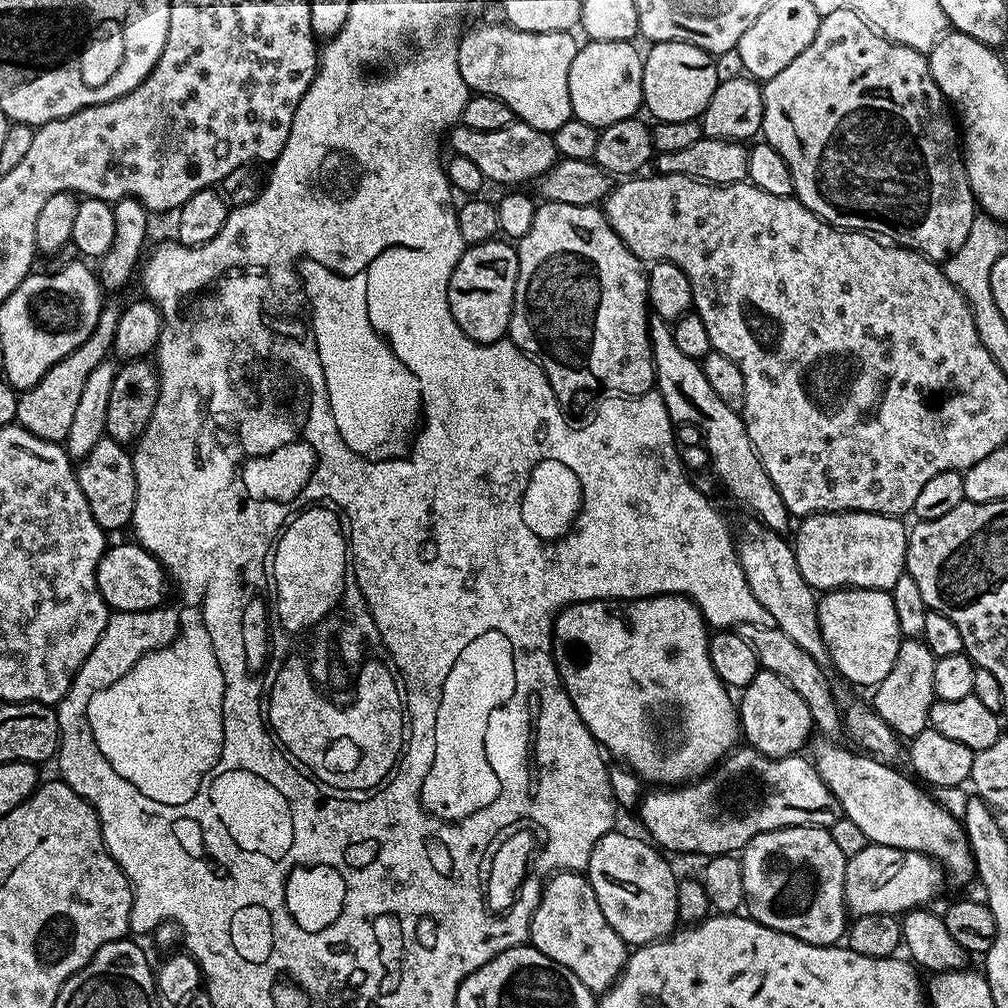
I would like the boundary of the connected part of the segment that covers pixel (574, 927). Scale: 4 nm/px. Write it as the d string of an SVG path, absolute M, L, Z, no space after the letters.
M557 872L548 877L528 934L531 947L566 966L594 994L603 994L615 984L630 955L629 945L606 922L606 914L594 898L594 886L580 872Z

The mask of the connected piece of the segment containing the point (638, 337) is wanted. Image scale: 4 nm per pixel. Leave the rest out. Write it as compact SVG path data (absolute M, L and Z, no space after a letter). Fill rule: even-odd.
M544 202L539 205L534 214L534 222L529 232L518 241L518 282L512 307L512 321L508 327L508 336L521 353L527 354L543 368L548 376L550 386L558 398L560 407L568 410L575 402L576 396L583 392L596 392L599 388L608 394L622 396L643 396L645 392L653 391L656 383L656 367L652 361L652 338L650 335L650 309L648 306L648 273L645 265L624 245L624 240L612 228L612 223L603 211L596 206L570 206L566 202Z

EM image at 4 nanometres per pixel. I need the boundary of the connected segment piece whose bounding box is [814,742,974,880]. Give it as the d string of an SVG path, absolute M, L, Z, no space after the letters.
M836 742L820 743L824 744L817 746L814 755L818 774L834 798L838 798L841 813L854 822L854 826L860 827L871 843L922 852L931 856L947 875L949 872L960 880L973 875L972 852L961 821L957 817L955 820L938 801L931 800L911 775L903 776L898 769L892 768L896 766L871 754L861 754L851 747L832 744Z

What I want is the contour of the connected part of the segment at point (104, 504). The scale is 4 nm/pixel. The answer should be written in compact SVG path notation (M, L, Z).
M107 438L100 440L90 454L86 454L78 464L78 475L82 494L86 494L86 502L90 502L90 514L94 514L94 520L98 526L104 528L105 533L112 534L119 528L128 528L134 514L134 502L136 501L136 479L134 478L134 466L132 465L132 452L117 440Z

